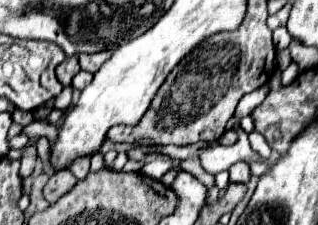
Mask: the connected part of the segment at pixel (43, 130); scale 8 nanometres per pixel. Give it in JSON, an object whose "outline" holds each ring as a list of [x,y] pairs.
{"outline":[[[35,120],[29,125],[25,126],[21,134],[27,135],[27,137],[30,138],[44,136],[48,138],[50,145],[52,145],[58,137],[58,129],[53,124]]]}

